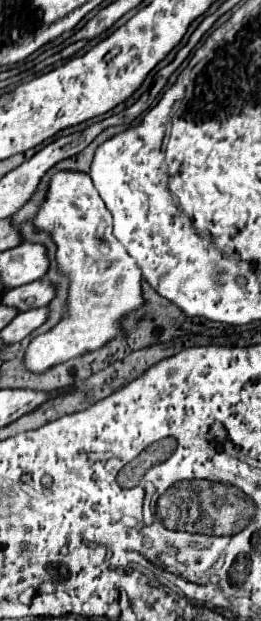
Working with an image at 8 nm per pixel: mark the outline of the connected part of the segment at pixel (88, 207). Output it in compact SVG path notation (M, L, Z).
M79 170L55 172L49 180L45 200L41 202L37 214L33 216L33 226L39 232L51 234L51 238L57 246L57 252L55 252L57 272L61 276L69 278L69 296L65 302L65 312L63 312L61 322L55 328L51 328L49 332L35 336L23 356L23 368L27 372L43 374L57 364L63 364L71 358L79 358L83 354L103 348L105 342L111 342L117 338L127 338L127 330L123 328L123 322L131 312L137 312L145 306L145 298L141 292L141 280L143 280L141 270L133 262L133 258L123 250L123 246L117 242L117 238L113 236L111 212L107 210L103 198L99 198L87 172L79 172Z

